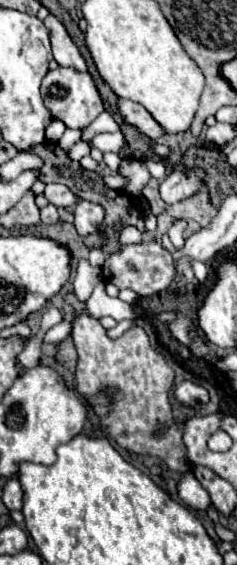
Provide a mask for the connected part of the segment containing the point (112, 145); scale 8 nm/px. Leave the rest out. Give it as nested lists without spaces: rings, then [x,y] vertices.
[[[111,132],[111,134],[97,134],[93,138],[93,146],[101,152],[119,152],[123,148],[123,134]]]

